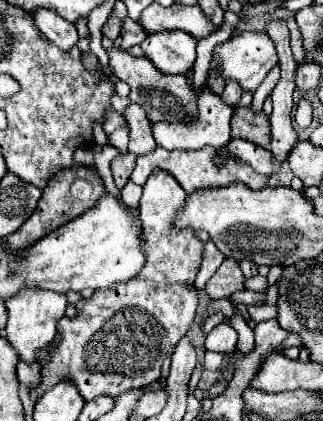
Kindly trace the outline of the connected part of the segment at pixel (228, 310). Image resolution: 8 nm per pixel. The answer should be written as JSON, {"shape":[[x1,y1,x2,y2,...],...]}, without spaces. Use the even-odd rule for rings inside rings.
{"shape":[[228,299,210,301,210,305,208,305,208,311,210,311,210,315,212,315,212,311,222,311,226,319,232,319,232,317,234,317,234,313,236,313,236,311,234,311,234,305,232,305]]}

